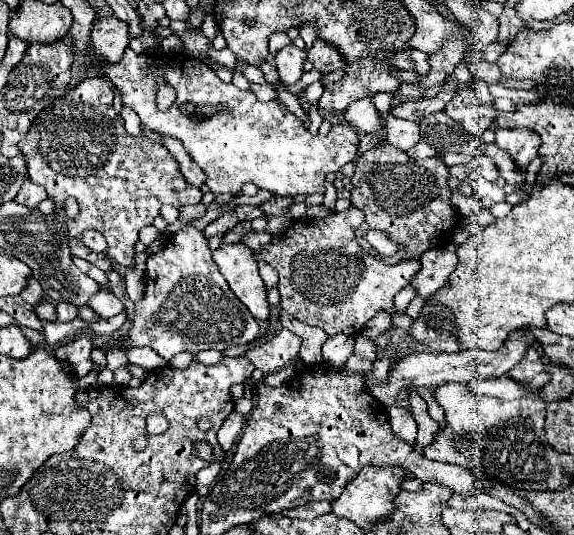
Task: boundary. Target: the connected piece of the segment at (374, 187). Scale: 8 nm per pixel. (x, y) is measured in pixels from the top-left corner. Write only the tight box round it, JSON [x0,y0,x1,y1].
[351,139,457,264]

